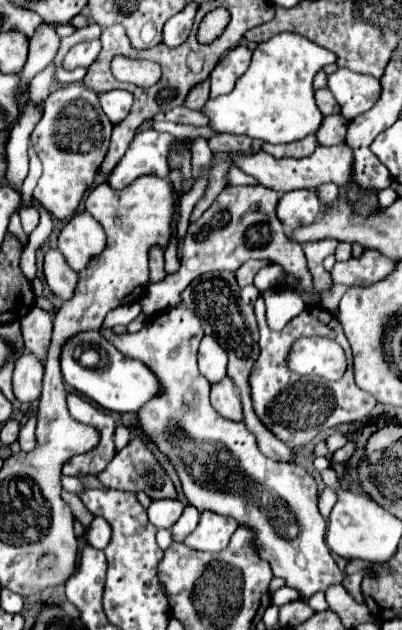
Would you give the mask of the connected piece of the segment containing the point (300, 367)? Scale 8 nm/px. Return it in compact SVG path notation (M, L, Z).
M301 337L295 341L289 365L295 373L319 375L329 381L341 379L347 367L343 349L327 337Z

